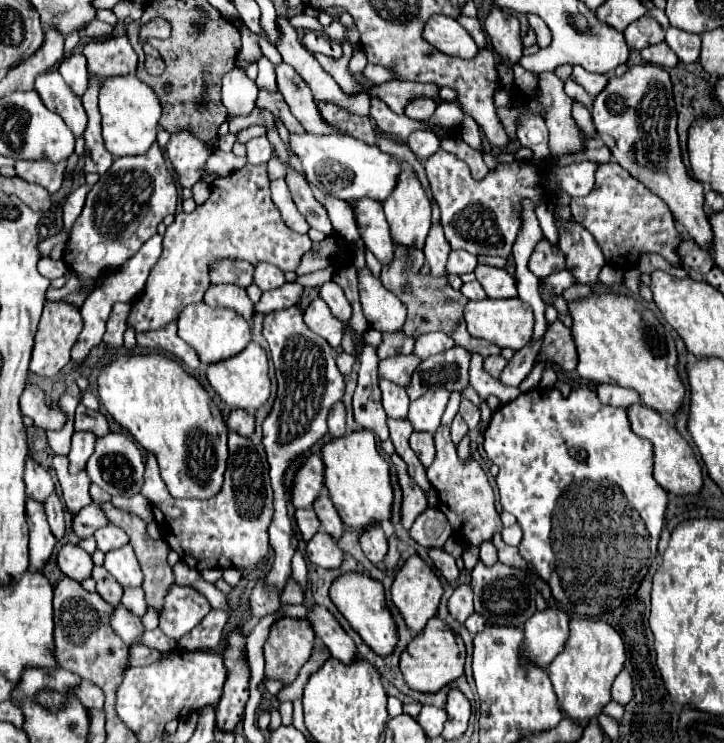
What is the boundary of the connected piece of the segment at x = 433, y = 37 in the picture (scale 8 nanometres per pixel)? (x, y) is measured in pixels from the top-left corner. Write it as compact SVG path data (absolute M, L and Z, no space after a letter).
M432 16L424 28L424 38L448 56L472 60L478 54L478 46L472 36L458 24L458 20L448 16Z

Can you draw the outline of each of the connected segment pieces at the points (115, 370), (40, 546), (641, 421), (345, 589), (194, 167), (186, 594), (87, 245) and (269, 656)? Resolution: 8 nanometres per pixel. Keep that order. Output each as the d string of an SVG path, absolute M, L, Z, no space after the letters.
M162 354L118 356L110 366L100 370L98 392L100 400L104 402L104 408L112 414L112 418L120 426L124 426L146 452L156 456L162 480L166 482L174 498L206 500L218 494L218 490L222 488L222 478L228 460L228 430L220 410L216 408L208 392L200 386L196 378L184 372L184 368L176 360L166 358Z
M26 498L26 520L30 526L30 566L28 570L36 574L36 572L42 572L44 566L48 564L54 552L54 546L56 546L56 538L50 532L44 506L40 502Z
M630 406L628 408L628 420L636 436L648 438L654 444L654 478L656 482L678 496L684 494L696 494L702 490L702 470L696 462L696 456L690 448L690 444L678 434L678 430L656 410L650 410L648 406Z
M348 572L336 578L330 588L330 600L336 608L344 614L350 626L362 636L362 640L378 654L388 656L396 644L396 626L392 622L392 614L384 602L384 588L378 580L362 574L362 572Z
M190 130L172 134L166 144L166 156L176 170L180 184L196 184L202 178L200 166L206 164L210 154L210 148L202 140L194 138Z
M174 584L166 596L164 610L160 614L160 630L168 638L182 638L210 612L210 604L204 594L192 586Z
M158 144L142 156L116 158L114 166L102 174L88 192L84 210L74 222L66 242L64 262L80 276L80 280L96 280L104 272L116 270L156 234L156 226L164 216L176 212L176 198L178 192L172 172L166 158L162 166L162 150Z
M280 618L272 624L270 636L264 644L266 660L266 680L280 680L282 684L292 684L312 654L314 630L308 620Z

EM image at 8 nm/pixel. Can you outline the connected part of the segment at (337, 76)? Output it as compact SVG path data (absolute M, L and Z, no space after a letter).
M344 50L344 56L340 60L332 60L328 56L322 56L322 54L316 54L318 62L322 64L322 68L326 72L332 74L332 78L342 86L344 92L348 92L348 80L354 80L348 72L348 54L352 54L352 50Z

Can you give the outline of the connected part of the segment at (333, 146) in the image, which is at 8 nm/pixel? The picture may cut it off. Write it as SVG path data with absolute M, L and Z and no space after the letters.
M290 134L292 150L300 156L304 172L308 180L334 198L342 200L358 200L358 198L374 198L384 202L394 186L398 184L398 174L402 172L402 162L394 154L382 152L376 144L370 146L362 140L356 140L346 134L336 136L314 136L314 134Z

